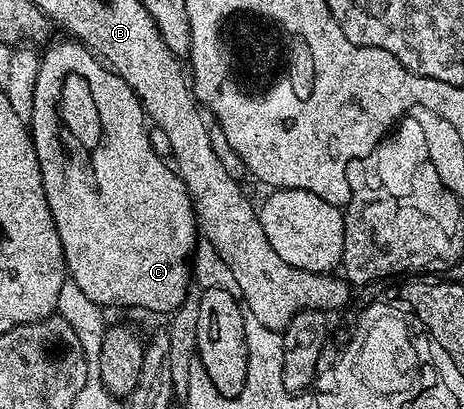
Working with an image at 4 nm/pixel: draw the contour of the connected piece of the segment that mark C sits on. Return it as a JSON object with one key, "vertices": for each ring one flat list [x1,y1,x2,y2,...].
{"vertices":[[65,38,62,44,52,44,44,49,46,52,40,53,39,78,35,78,35,110,27,123,33,133,35,154,39,158,39,170,43,174,43,190,47,194,47,206,51,206,51,218,55,218,55,230,59,230,59,242,63,246,68,279,73,280,75,286,79,286,79,290,83,290,83,294,87,294,87,298,91,298,91,302,95,302,102,309,146,308,149,312,172,314,191,291,191,265,199,239,197,216,193,212,193,203,187,186,151,146,150,125,131,86,127,86,127,82,123,82,123,78,119,78,112,68,91,58,84,44,69,38]]}

